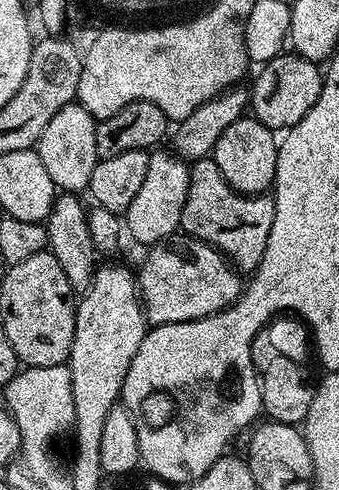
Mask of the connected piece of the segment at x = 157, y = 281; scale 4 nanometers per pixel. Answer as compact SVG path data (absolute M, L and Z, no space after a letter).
M171 237L163 242L155 243L149 248L142 268L137 268L136 282L138 294L142 301L142 309L146 312L147 324L159 327L169 323L196 321L200 317L208 317L217 311L232 306L242 294L244 279L226 256L219 253L212 245L199 239L189 237Z

